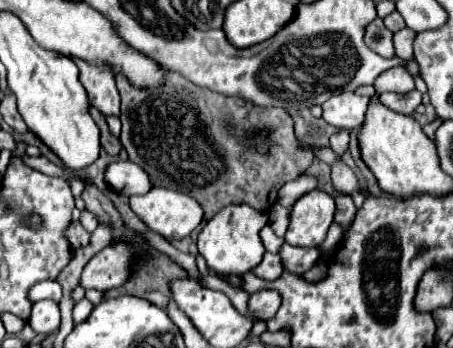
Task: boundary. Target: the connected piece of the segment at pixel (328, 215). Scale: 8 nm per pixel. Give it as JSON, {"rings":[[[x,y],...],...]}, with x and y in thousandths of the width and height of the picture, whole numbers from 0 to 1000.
{"rings":[[[711,546],[671,557],[640,603],[631,695],[645,707],[702,707],[737,626],[737,569]]]}

